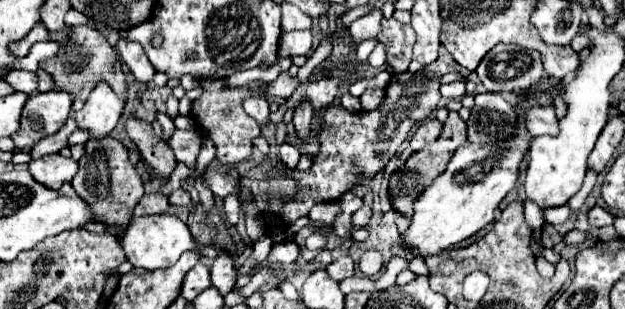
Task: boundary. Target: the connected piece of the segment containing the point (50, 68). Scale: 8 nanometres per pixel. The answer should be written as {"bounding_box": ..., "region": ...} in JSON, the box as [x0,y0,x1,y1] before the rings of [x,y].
{"bounding_box":[41,25,127,101],"region":[[[85,25],[73,27],[73,33],[67,35],[61,41],[61,49],[59,49],[57,57],[53,57],[49,61],[43,61],[41,67],[49,75],[53,75],[55,85],[59,89],[77,95],[81,101],[87,101],[87,97],[89,97],[89,93],[91,93],[91,89],[95,87],[97,81],[107,81],[115,89],[115,93],[119,93],[119,95],[125,97],[127,85],[125,85],[125,77],[123,77],[117,53],[107,43],[107,39],[99,31],[95,31],[91,27],[85,27]]]}

